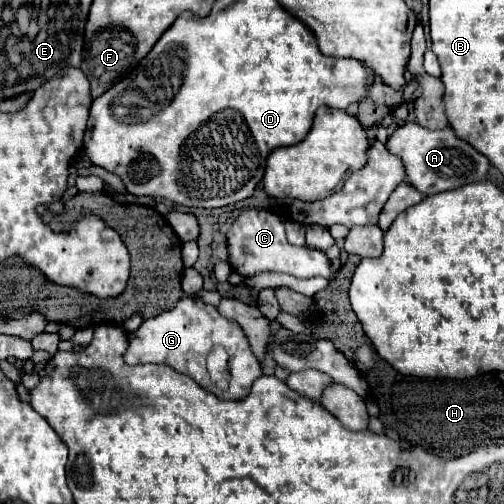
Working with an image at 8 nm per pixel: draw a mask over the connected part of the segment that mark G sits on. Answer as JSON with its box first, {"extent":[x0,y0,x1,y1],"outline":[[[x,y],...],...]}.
{"extent":[125,297,261,399],"outline":[[[183,297],[177,303],[177,307],[173,307],[171,311],[165,311],[165,313],[161,313],[157,317],[145,319],[137,331],[129,333],[129,349],[125,351],[125,363],[129,363],[129,365],[139,365],[139,363],[169,365],[175,371],[195,379],[205,391],[209,391],[209,393],[213,393],[213,395],[217,395],[221,399],[243,399],[249,393],[247,387],[239,387],[235,391],[233,389],[219,389],[209,379],[205,361],[207,361],[207,355],[217,345],[225,347],[225,351],[229,355],[233,355],[233,357],[249,359],[249,365],[253,365],[253,381],[261,375],[259,361],[251,353],[249,343],[247,343],[241,327],[235,321],[221,317],[213,305],[207,305],[197,297]]]}

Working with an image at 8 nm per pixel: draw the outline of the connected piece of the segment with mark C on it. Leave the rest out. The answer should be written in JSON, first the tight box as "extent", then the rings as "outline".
{"extent":[227,209,337,279],"outline":[[[257,209],[243,211],[233,221],[233,225],[227,233],[227,247],[229,247],[231,267],[247,279],[251,279],[259,273],[287,273],[297,279],[311,279],[311,277],[331,279],[337,273],[331,259],[323,251],[291,245],[285,237],[283,219],[273,211],[257,211]]]}

